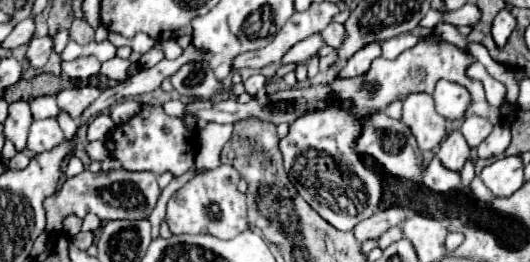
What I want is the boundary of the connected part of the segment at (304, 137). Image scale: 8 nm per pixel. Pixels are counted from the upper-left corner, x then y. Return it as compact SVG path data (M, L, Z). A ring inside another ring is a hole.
M446 41L420 43L404 51L394 61L388 61L384 57L374 59L370 69L364 75L350 77L350 79L342 79L342 77L332 79L328 83L330 107L310 109L310 113L304 113L302 117L298 117L298 121L292 121L288 135L282 137L278 145L284 157L286 175L290 183L296 187L296 191L300 193L300 197L324 221L328 221L340 231L352 231L354 225L374 215L380 203L382 185L380 185L380 179L370 169L366 167L362 169L362 163L354 149L358 137L362 135L362 125L366 125L368 117L372 117L378 111L384 111L392 101L404 99L408 93L434 93L434 85L440 79L448 79L448 81L464 85L472 93L472 99L474 99L472 113L482 115L490 123L496 125L500 121L500 109L488 105L484 97L482 81L470 79L466 75L466 69L472 63L474 63L474 57L470 53L462 53L452 43L446 43ZM342 171L354 179L342 179L346 177ZM348 181L350 181L350 191L336 191L336 189L344 189Z

